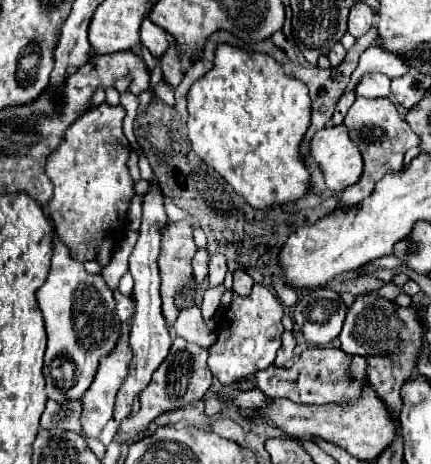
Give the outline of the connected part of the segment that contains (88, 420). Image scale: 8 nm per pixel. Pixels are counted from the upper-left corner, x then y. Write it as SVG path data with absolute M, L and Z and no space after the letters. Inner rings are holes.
M121 323L121 339L117 341L117 347L113 347L113 351L109 355L105 355L105 359L101 359L101 367L97 369L97 375L89 387L89 391L85 391L83 395L83 415L81 415L81 425L83 425L83 433L89 439L97 439L101 429L105 427L105 423L111 419L113 415L113 403L115 403L115 395L129 371L129 363L131 363L131 347L129 347L129 323Z

